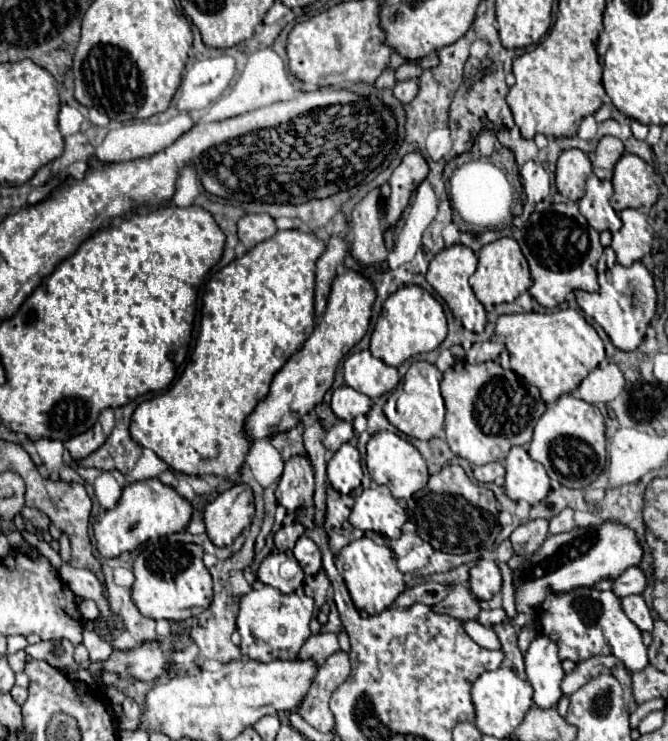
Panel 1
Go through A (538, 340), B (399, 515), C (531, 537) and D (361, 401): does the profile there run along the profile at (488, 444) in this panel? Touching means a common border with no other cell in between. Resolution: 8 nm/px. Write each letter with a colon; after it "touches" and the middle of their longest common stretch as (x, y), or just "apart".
A: touches (540, 395)
B: apart
C: apart
D: apart

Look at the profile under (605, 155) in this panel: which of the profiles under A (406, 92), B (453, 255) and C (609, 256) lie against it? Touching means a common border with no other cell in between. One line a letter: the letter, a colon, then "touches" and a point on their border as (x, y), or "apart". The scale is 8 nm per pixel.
A: apart
B: apart
C: apart

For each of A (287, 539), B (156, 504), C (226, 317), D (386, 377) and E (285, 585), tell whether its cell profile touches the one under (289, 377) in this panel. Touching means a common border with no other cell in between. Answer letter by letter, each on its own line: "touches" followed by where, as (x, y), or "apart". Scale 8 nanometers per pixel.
A: apart
B: apart
C: touches (271, 382)
D: touches (344, 358)
E: apart

